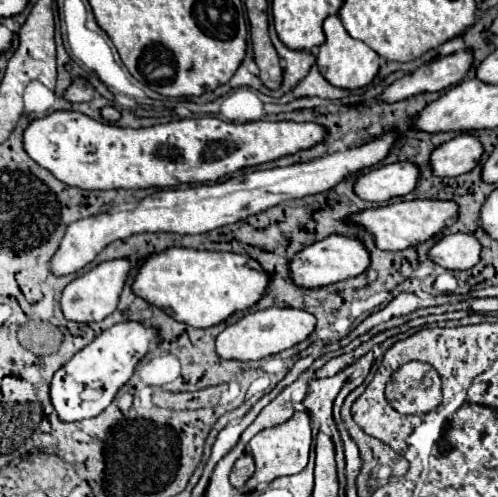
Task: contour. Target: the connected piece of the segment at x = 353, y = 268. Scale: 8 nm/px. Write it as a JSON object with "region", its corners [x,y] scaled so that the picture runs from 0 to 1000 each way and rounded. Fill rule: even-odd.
{"region":[[[675,471],[614,495],[578,531],[586,567],[598,579],[610,579],[610,584],[647,579],[647,575],[659,575],[659,571],[671,571],[671,567],[719,555],[719,551],[735,547],[739,535],[743,535],[743,515],[739,515],[735,499],[727,495],[727,487],[715,483],[715,479],[695,479],[695,475],[675,475]]]}

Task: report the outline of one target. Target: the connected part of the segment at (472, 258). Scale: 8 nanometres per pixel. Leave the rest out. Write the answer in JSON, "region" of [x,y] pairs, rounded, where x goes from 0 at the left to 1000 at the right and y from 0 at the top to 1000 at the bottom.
{"region":[[[900,471],[859,503],[859,519],[896,543],[940,543],[964,523],[964,487],[944,471]]]}

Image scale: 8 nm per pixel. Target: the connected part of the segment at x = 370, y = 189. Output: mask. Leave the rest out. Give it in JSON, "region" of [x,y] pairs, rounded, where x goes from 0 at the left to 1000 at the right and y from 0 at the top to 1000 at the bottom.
{"region":[[[791,326],[723,350],[711,366],[715,394],[743,406],[775,406],[815,394],[839,366],[839,338],[823,326]]]}

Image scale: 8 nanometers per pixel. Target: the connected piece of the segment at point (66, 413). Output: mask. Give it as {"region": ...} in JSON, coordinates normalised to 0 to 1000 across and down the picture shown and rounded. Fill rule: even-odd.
{"region":[[[241,648],[153,708],[120,744],[112,744],[100,769],[100,809],[116,841],[124,849],[157,849],[169,841],[189,841],[221,817],[241,777],[261,765],[273,732],[297,712],[293,696],[305,680],[317,680],[309,660],[293,660],[281,648]]]}

